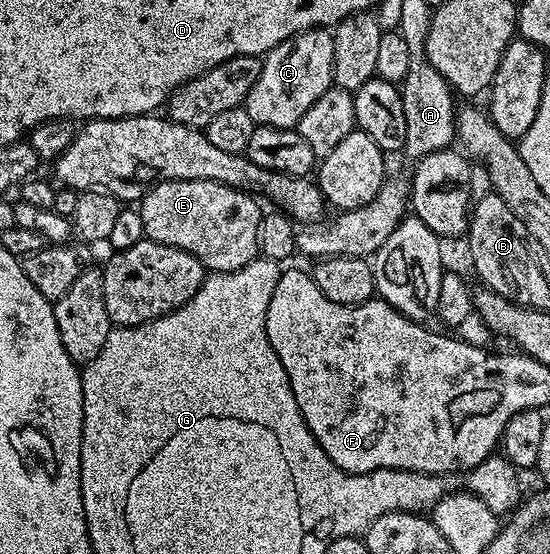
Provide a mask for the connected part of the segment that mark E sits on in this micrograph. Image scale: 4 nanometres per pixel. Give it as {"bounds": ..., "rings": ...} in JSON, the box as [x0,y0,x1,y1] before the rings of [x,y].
{"bounds":[138,180,262,273],"rings":[[[163,180],[145,192],[143,200],[139,201],[138,211],[142,214],[147,239],[194,254],[194,258],[198,258],[209,273],[233,272],[257,259],[260,250],[258,226],[262,215],[259,203],[261,201],[255,195],[213,180]]]}

